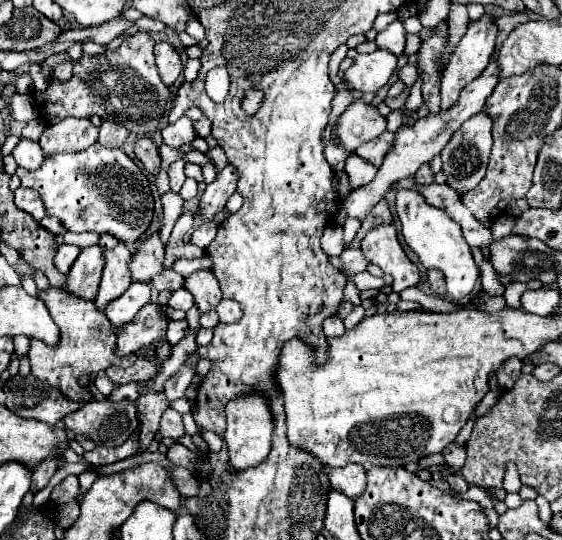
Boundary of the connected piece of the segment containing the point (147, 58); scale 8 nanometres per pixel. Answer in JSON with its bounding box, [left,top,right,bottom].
[34,30,172,134]

